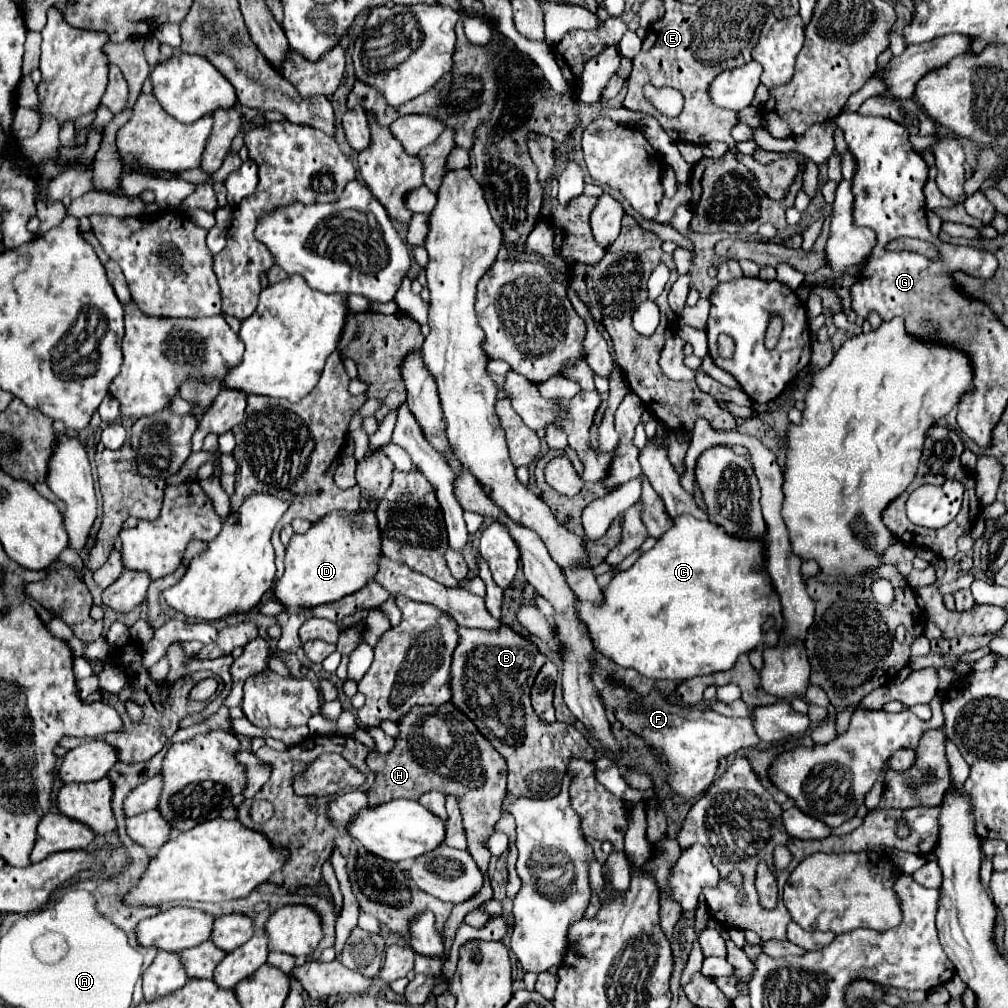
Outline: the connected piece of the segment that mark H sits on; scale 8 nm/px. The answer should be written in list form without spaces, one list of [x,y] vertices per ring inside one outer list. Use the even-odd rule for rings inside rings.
[[[450,702],[442,708],[416,708],[406,716],[406,720],[398,722],[400,738],[396,738],[396,746],[390,754],[368,754],[366,766],[374,772],[376,780],[368,790],[368,804],[376,806],[396,798],[418,800],[428,790],[438,790],[444,796],[456,796],[462,812],[462,824],[468,840],[468,852],[484,874],[482,888],[466,902],[452,908],[444,930],[444,962],[450,956],[450,948],[454,942],[454,934],[458,926],[464,922],[464,916],[480,906],[482,902],[492,898],[490,878],[488,878],[488,862],[490,852],[484,842],[494,834],[494,826],[502,816],[502,796],[506,794],[506,762],[492,748],[492,744],[480,736],[474,724],[462,716]]]

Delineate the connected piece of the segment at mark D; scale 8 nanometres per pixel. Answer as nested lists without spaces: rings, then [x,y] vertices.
[[[374,508],[366,512],[358,512],[354,516],[340,516],[340,514],[326,516],[326,520],[314,524],[306,534],[294,534],[290,538],[290,544],[286,546],[286,570],[276,582],[274,598],[286,610],[300,610],[300,608],[316,608],[320,604],[328,604],[358,592],[374,578],[374,572],[378,570],[378,562],[382,558],[378,540],[380,540],[380,532],[378,532]]]

